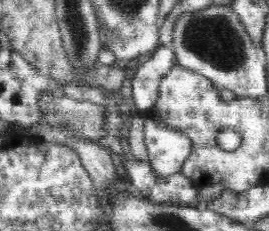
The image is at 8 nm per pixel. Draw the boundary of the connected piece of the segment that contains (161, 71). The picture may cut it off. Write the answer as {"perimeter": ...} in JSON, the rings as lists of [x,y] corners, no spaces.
{"perimeter":[[[159,45],[142,60],[132,79],[132,101],[136,112],[151,111],[158,101],[160,81],[175,65],[176,57],[171,45]]]}

